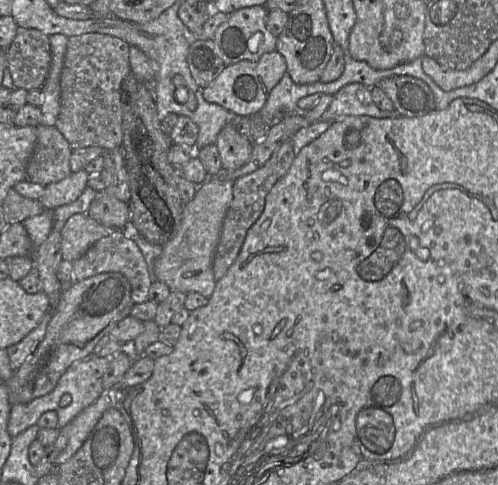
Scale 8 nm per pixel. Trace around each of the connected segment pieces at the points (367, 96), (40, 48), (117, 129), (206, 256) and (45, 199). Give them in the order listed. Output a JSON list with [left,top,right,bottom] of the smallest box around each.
[[320,83,399,121],[6,29,51,89],[55,33,131,151],[154,178,234,298],[40,169,89,210]]

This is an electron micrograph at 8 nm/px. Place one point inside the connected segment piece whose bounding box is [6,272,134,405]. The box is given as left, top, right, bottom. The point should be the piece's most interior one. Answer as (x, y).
(87, 311)

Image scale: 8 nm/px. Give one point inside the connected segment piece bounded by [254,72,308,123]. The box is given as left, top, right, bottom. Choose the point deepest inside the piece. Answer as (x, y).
(283, 98)

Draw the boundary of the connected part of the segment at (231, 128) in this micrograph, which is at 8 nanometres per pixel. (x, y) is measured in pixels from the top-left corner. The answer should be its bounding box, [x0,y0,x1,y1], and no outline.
[216,123,254,170]

